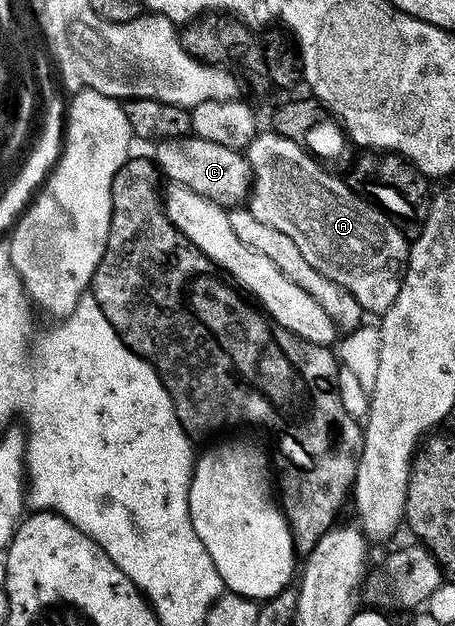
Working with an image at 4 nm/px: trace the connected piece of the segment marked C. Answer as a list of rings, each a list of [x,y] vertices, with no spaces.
[[[197,136],[162,138],[153,148],[152,158],[157,169],[165,173],[171,183],[184,185],[225,208],[241,203],[249,195],[251,170],[247,157],[239,149]]]

